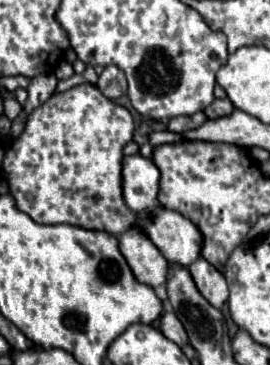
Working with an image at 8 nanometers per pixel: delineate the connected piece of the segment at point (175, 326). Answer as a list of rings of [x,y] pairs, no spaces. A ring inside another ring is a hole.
[[[165,312],[161,316],[161,332],[173,340],[175,344],[179,344],[181,348],[187,344],[187,332],[183,328],[183,324],[179,322],[179,318],[173,314],[173,312]]]

